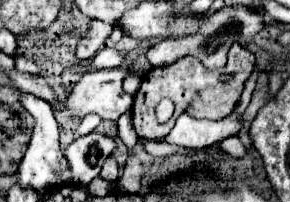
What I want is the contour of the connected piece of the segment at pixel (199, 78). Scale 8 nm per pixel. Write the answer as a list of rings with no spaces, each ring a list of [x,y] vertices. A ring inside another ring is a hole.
[[[232,44],[230,52],[228,52],[228,64],[222,70],[208,70],[200,64],[198,58],[192,58],[190,55],[170,66],[152,68],[148,74],[144,74],[142,84],[134,96],[134,104],[132,104],[134,130],[142,138],[164,140],[170,134],[170,130],[180,114],[190,114],[192,118],[206,118],[206,120],[224,118],[224,112],[232,112],[236,108],[240,94],[244,90],[244,82],[248,80],[252,70],[254,70],[254,54],[240,44]],[[222,74],[230,74],[232,78],[228,82],[220,82]],[[162,98],[170,98],[174,102],[174,116],[164,124],[160,124],[154,114],[156,104]]]

